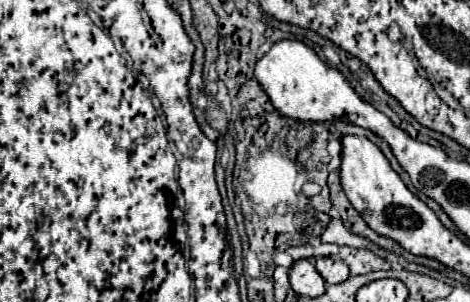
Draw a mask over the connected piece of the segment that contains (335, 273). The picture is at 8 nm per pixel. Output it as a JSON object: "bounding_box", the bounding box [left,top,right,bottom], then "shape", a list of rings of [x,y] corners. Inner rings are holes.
{"bounding_box":[315,257,349,285],"shape":[[[319,257],[315,263],[317,271],[329,285],[343,283],[349,277],[349,267],[341,259],[331,259],[331,257]]]}

